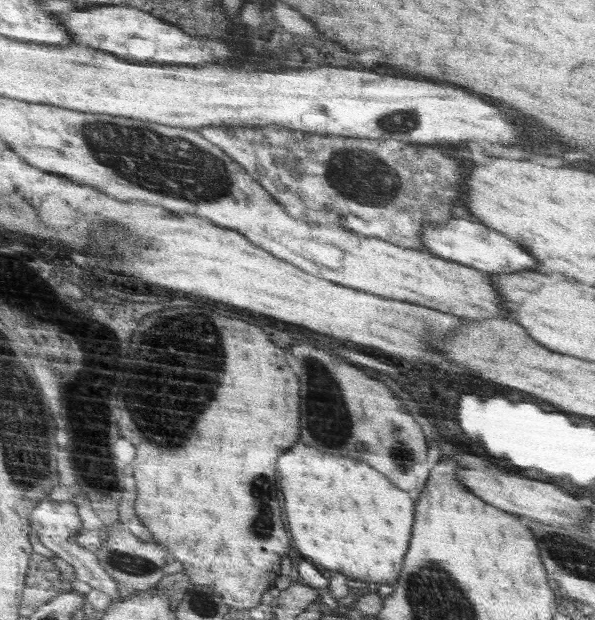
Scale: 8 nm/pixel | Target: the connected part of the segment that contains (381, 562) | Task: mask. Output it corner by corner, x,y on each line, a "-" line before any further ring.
302,443
292,447
288,455
280,459
280,487
284,487
284,507
288,529
292,529
293,545
303,559
354,579
386,584
397,581
414,523
414,501
406,491
392,485
386,475
372,469
368,463
320,453

